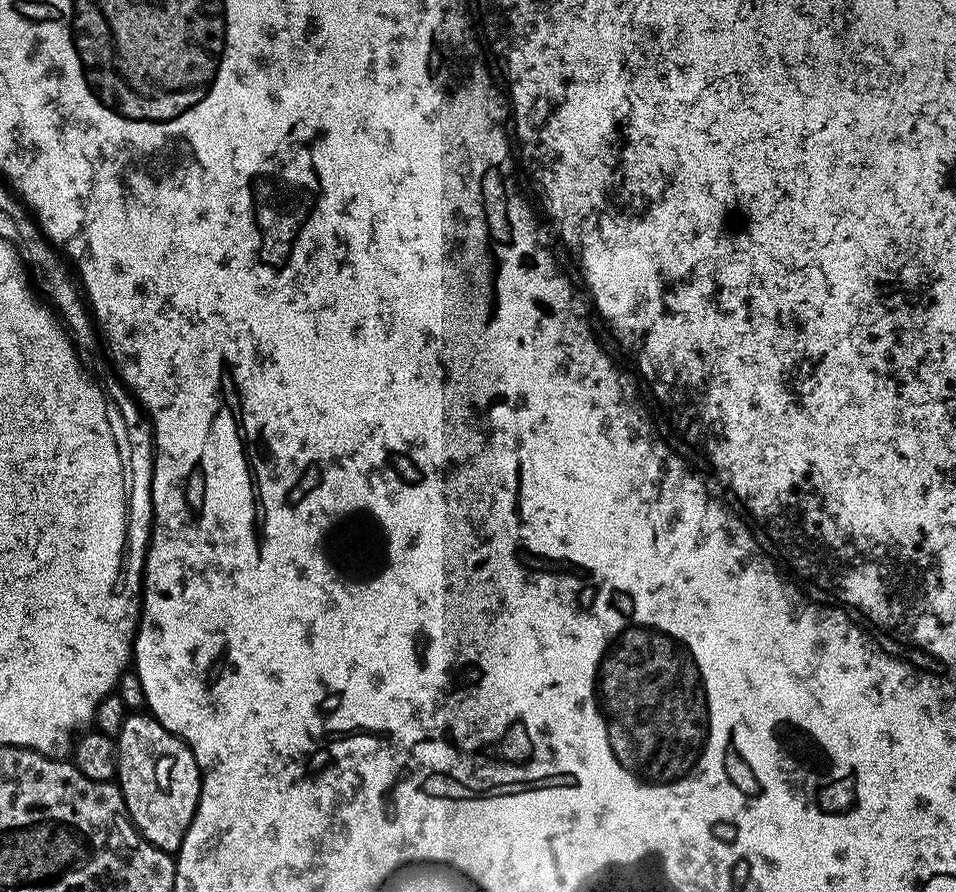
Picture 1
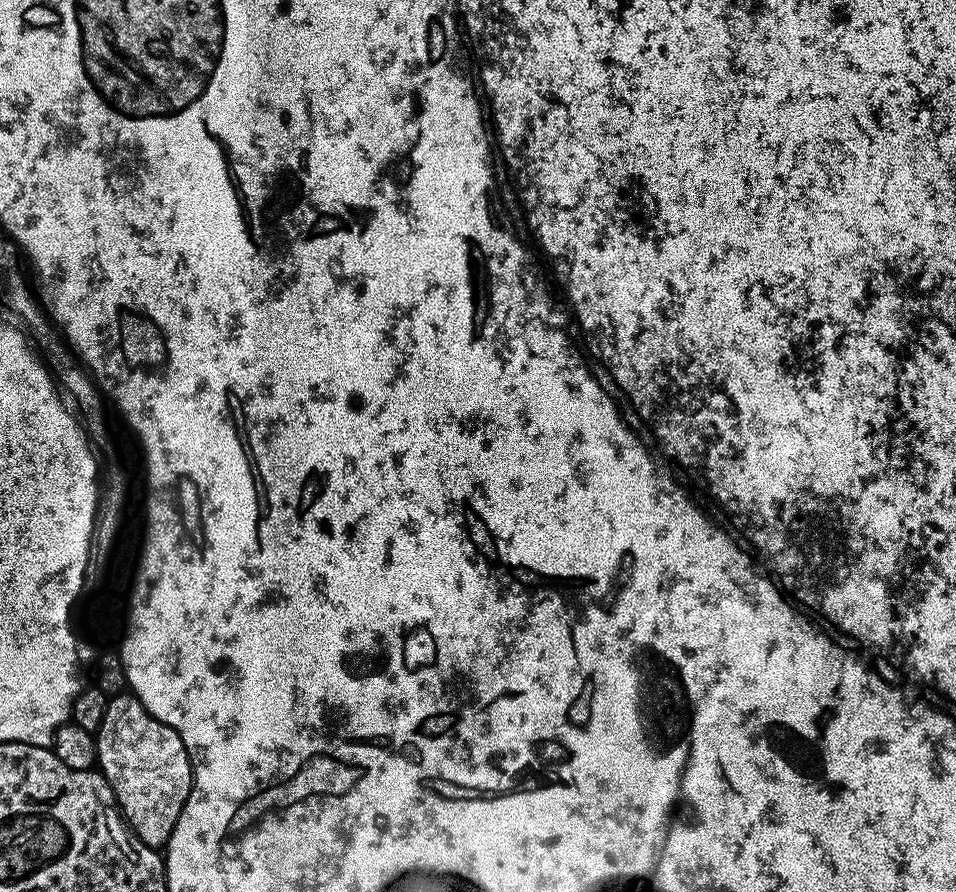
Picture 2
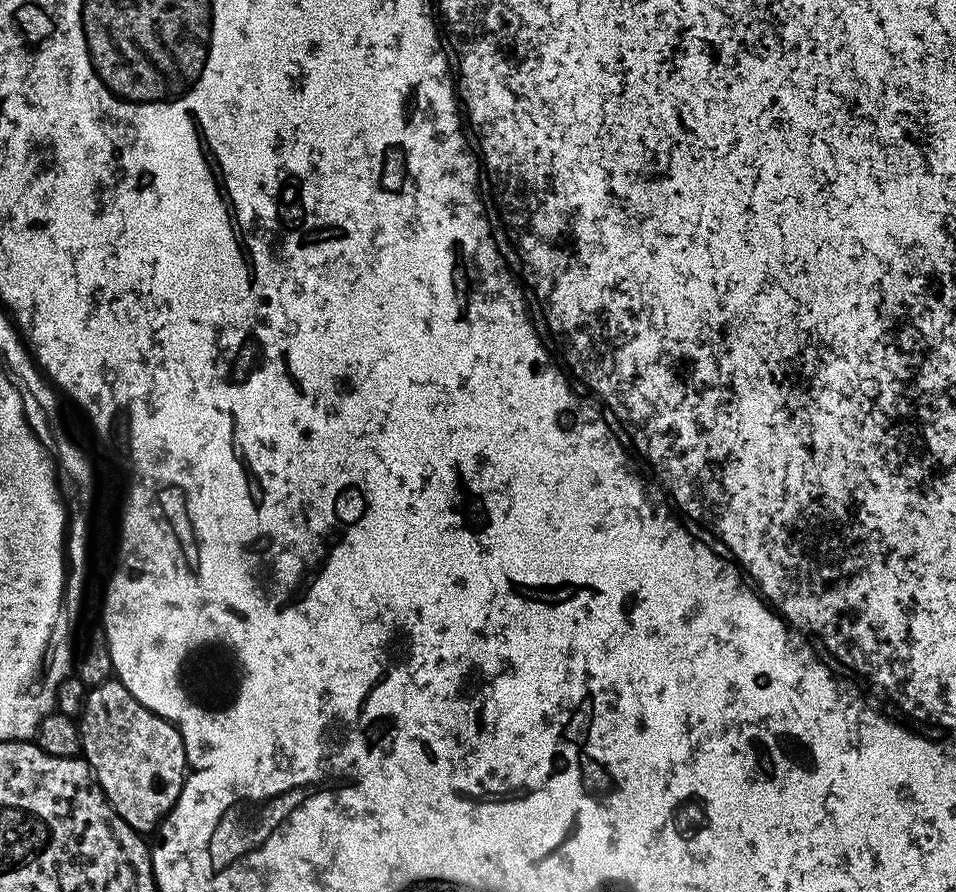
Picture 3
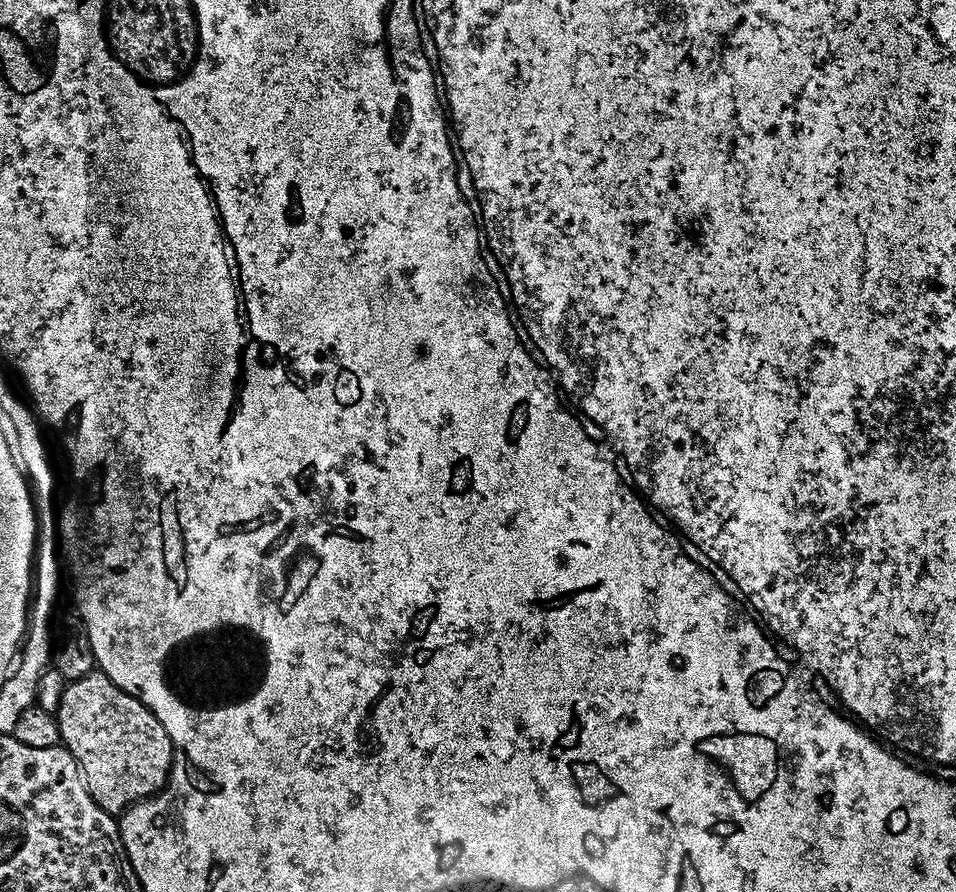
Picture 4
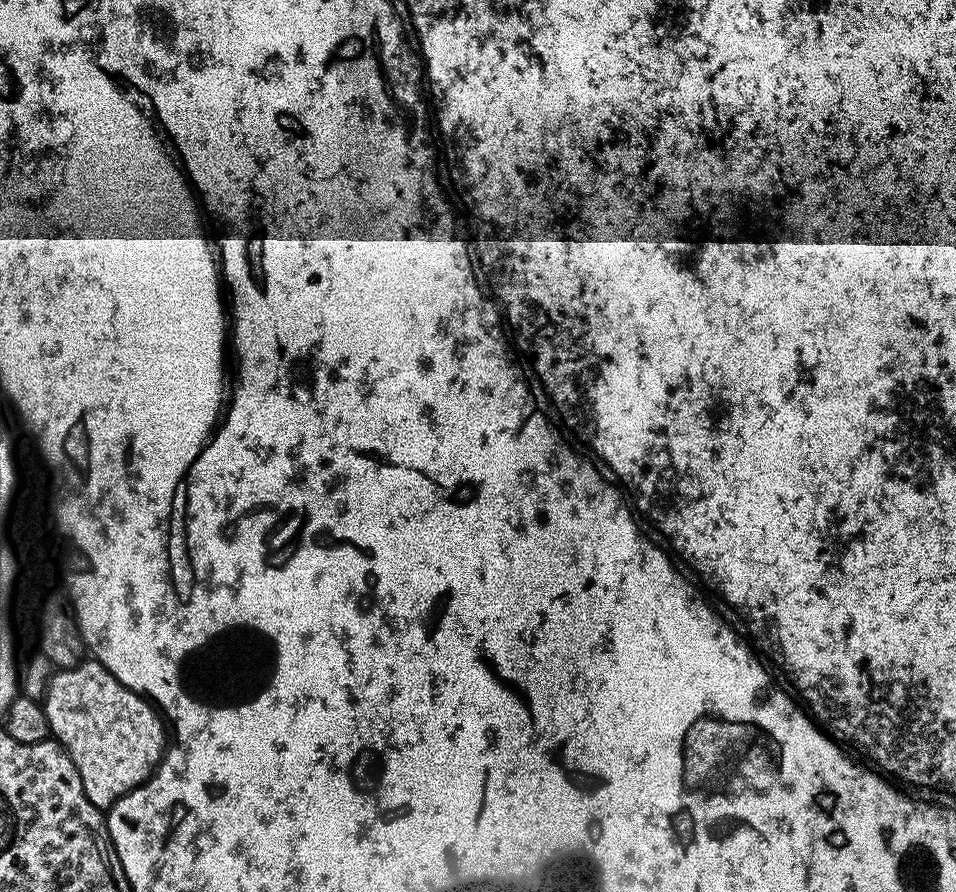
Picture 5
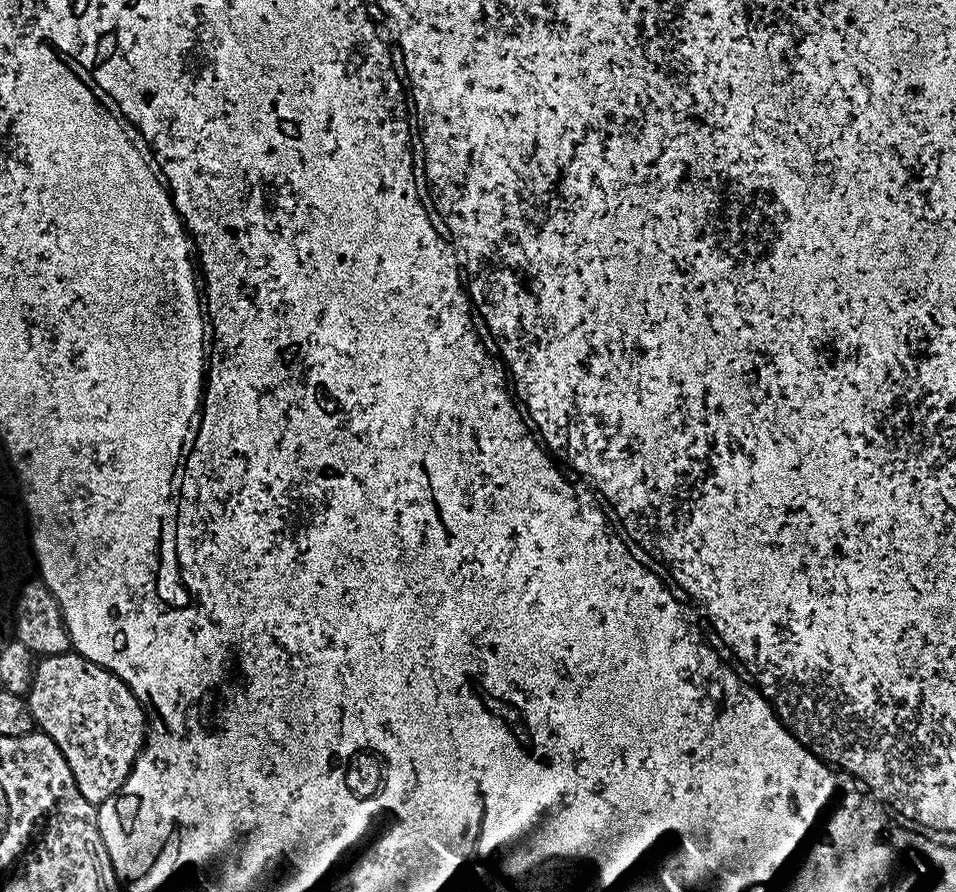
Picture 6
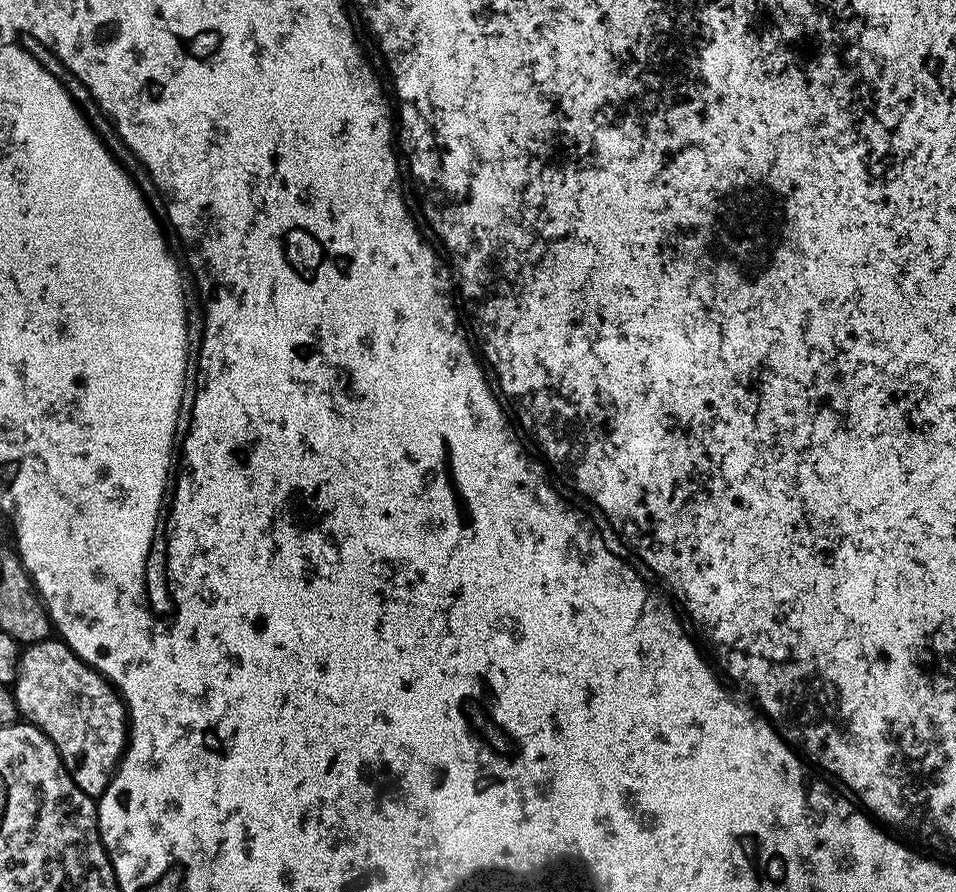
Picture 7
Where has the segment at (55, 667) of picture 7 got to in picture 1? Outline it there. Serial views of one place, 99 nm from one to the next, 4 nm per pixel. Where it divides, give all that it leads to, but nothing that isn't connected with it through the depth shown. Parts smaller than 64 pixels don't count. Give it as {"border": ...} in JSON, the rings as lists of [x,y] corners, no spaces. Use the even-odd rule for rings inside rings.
{"border":[[[129,714],[122,722],[122,730],[116,741],[116,774],[118,787],[124,796],[124,805],[128,807],[128,817],[140,831],[145,840],[154,847],[169,854],[180,851],[182,838],[190,826],[200,801],[200,781],[202,773],[196,764],[194,754],[180,737],[175,736],[166,726],[156,721],[151,714]]]}

